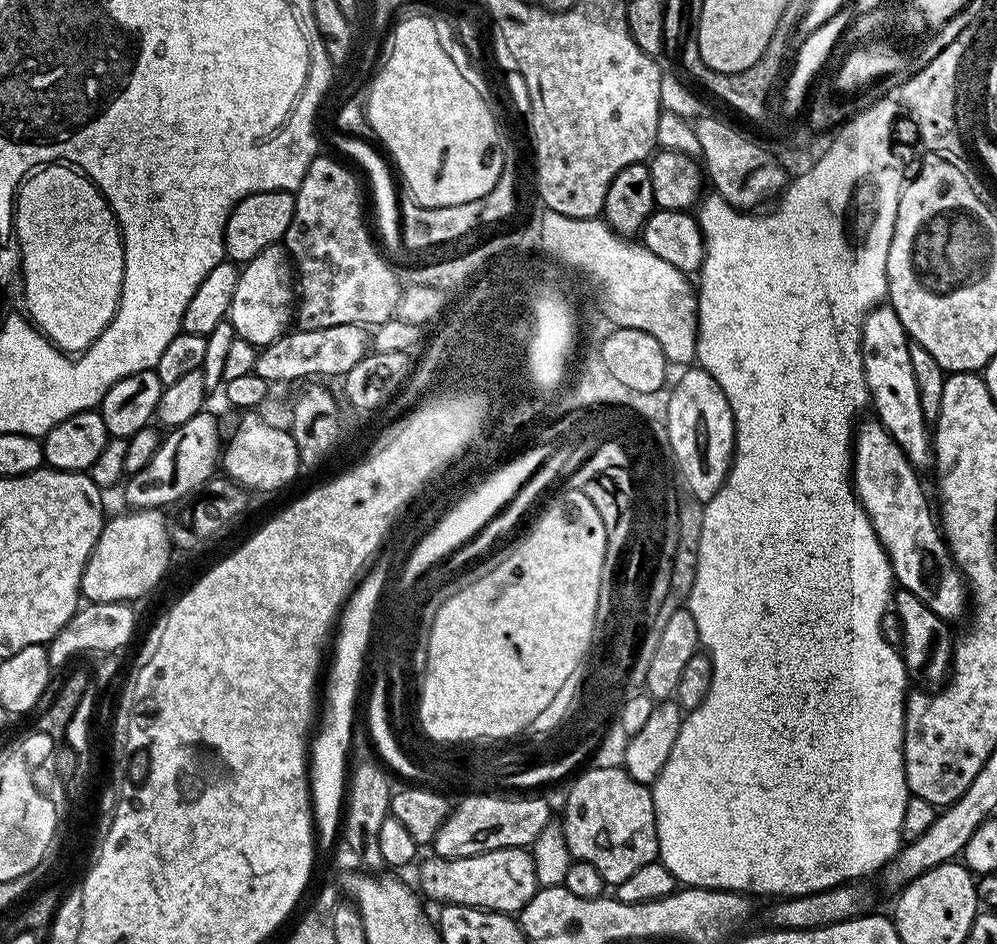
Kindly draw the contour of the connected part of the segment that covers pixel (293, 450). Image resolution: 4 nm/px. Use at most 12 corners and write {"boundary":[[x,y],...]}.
{"boundary":[[244,414],[222,472],[245,490],[284,488],[302,465],[287,427]]}

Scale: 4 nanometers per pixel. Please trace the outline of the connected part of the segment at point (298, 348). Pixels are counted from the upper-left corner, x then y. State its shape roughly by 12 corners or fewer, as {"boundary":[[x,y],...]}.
{"boundary":[[363,324],[288,330],[258,378],[342,378],[370,351]]}

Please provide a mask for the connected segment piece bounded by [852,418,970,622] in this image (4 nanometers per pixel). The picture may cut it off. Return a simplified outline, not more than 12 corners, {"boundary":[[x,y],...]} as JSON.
{"boundary":[[879,420],[852,487],[895,583],[938,618],[969,607],[917,469]]}

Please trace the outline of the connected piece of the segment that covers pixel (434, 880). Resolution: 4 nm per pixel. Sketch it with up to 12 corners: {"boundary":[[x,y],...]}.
{"boundary":[[499,848],[420,868],[445,905],[519,914],[538,889],[532,853]]}

